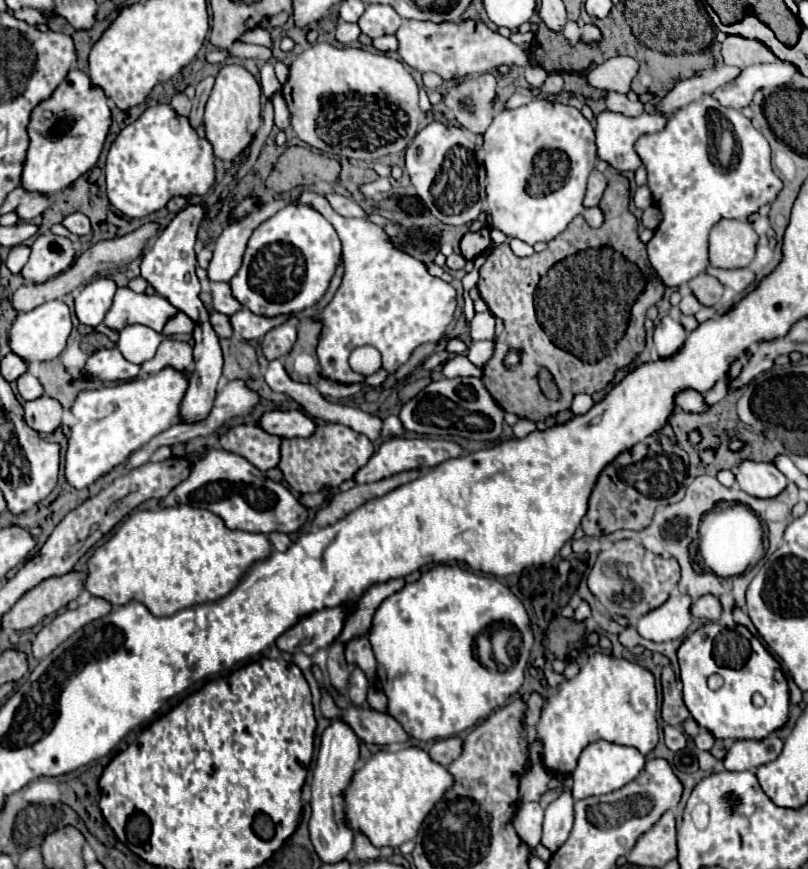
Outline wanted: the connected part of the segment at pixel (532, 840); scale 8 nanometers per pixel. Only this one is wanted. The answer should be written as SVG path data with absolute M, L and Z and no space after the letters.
M538 802L520 804L520 808L514 816L514 828L516 828L518 836L532 848L536 848L540 844L542 820L544 820L544 810L540 808Z

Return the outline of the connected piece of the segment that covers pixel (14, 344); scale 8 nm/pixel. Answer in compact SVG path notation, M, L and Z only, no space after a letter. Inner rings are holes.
M52 300L52 302L46 302L38 308L34 308L32 312L18 314L16 320L12 322L10 330L8 330L8 336L10 336L12 352L16 352L26 362L34 362L34 360L52 360L52 358L56 358L64 350L70 332L72 332L70 308L62 300Z

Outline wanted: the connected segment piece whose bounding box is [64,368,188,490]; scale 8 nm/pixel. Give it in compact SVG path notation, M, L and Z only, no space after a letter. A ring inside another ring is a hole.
M164 368L148 378L136 378L96 390L82 390L72 404L72 416L76 418L76 424L68 436L64 460L66 482L76 490L94 484L114 466L126 462L132 452L148 444L156 434L170 428L174 416L178 416L178 406L186 388L186 374L176 372L174 368Z

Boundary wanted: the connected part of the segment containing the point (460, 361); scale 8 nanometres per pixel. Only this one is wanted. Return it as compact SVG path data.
M452 356L444 364L442 374L446 378L456 378L456 376L474 376L474 378L480 378L482 376L482 370L478 366L474 366L466 356Z

